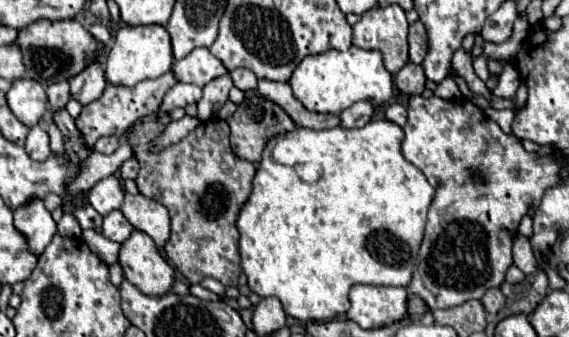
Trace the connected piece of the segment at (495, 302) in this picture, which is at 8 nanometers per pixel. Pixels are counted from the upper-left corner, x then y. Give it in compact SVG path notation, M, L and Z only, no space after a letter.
M489 289L483 297L481 297L481 305L485 309L485 313L495 315L505 303L505 295L501 293L501 289Z

